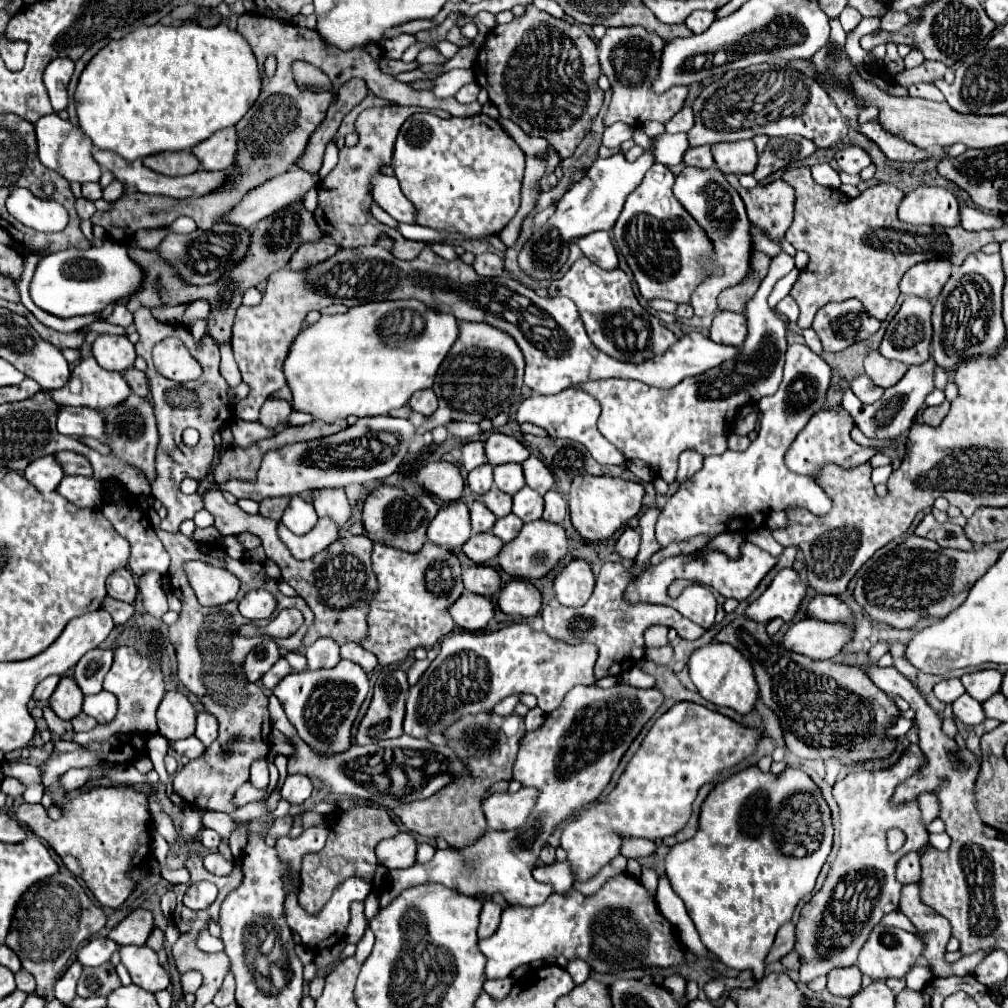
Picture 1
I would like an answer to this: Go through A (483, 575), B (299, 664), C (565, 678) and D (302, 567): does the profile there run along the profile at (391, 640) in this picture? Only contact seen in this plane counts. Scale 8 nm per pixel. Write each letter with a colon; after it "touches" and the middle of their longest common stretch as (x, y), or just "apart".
A: touches (461, 580)
B: apart
C: touches (444, 636)
D: touches (373, 595)

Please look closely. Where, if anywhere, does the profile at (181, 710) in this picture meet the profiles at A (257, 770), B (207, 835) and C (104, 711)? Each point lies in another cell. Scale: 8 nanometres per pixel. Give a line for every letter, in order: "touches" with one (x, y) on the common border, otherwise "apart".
A: apart
B: apart
C: apart

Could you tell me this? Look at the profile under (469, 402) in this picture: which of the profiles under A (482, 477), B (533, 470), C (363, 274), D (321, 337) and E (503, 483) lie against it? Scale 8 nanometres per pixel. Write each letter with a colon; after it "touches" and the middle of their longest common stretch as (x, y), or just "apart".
A: apart
B: apart
C: touches (510, 335)
D: touches (446, 354)
E: apart

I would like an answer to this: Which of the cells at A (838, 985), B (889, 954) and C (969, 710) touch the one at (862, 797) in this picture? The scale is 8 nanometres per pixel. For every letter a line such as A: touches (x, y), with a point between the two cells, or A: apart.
A: touches (840, 967)
B: touches (865, 942)
C: apart

